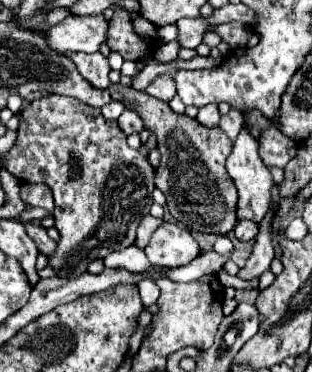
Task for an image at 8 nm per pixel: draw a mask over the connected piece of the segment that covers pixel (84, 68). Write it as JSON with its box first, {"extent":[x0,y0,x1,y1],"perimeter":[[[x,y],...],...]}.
{"extent":[67,52,111,90],"perimeter":[[[75,52],[75,54],[67,54],[67,56],[75,62],[79,74],[81,74],[93,88],[107,90],[107,88],[111,86],[109,76],[107,76],[111,68],[109,68],[107,58],[105,58],[101,52],[95,52],[95,54]]]}

